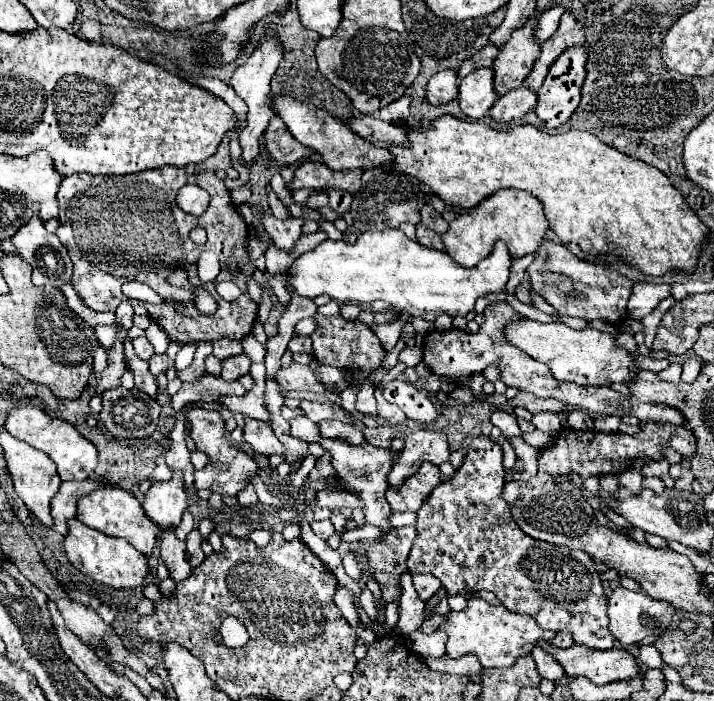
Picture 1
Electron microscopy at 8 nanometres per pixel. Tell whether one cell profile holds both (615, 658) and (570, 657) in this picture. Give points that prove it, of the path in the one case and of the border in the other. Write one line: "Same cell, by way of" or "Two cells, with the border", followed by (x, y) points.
Same cell, by way of (611, 658), (581, 653)

